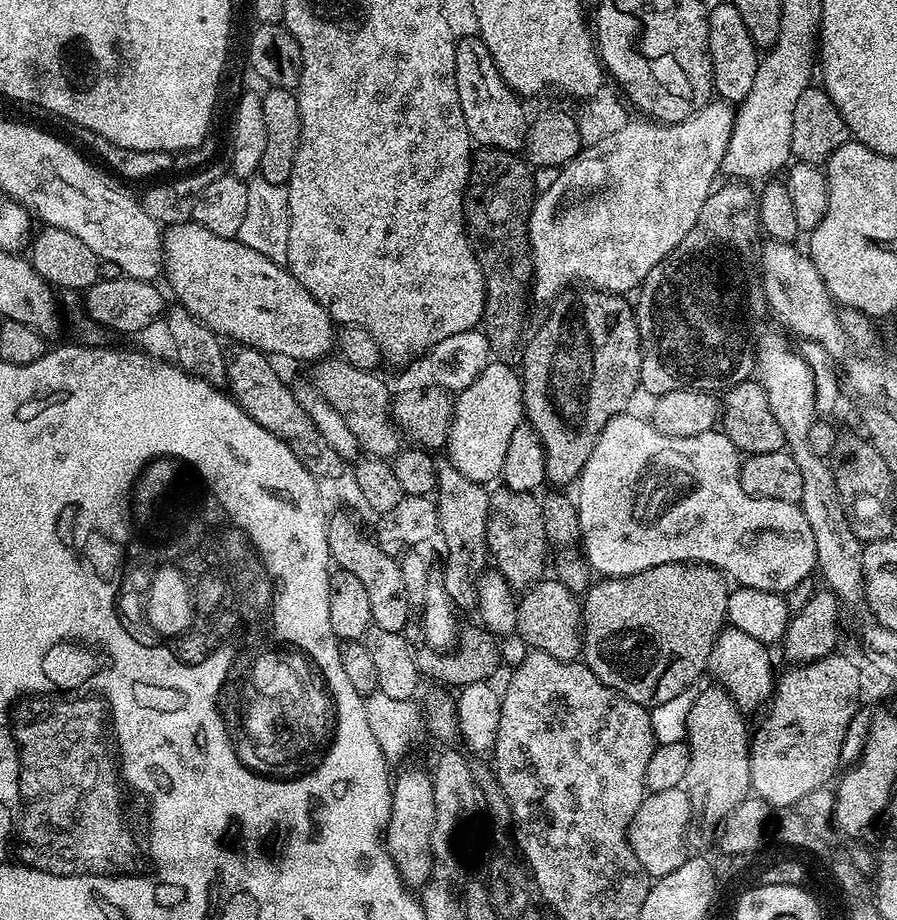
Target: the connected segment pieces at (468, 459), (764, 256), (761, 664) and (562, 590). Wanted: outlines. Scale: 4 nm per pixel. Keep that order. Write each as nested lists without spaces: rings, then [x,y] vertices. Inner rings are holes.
[[[489,362],[478,378],[455,397],[446,458],[476,484],[495,481],[502,462],[506,462],[510,438],[525,416],[521,373],[511,364]]]
[[[782,240],[763,241],[758,252],[758,272],[766,278],[764,301],[778,319],[792,331],[806,338],[805,341],[817,344],[835,361],[842,359],[848,349],[848,341],[835,308],[835,301],[826,290],[817,267],[803,252],[795,252],[791,243]]]
[[[728,626],[720,632],[710,652],[710,658],[707,659],[706,670],[709,677],[712,676],[717,685],[731,694],[732,700],[745,714],[751,714],[760,706],[762,708],[775,691],[776,672],[772,670],[770,652],[767,645],[751,638],[750,634]]]
[[[558,579],[539,580],[519,597],[515,633],[525,640],[529,649],[545,652],[559,660],[575,661],[582,652],[582,604],[577,593],[562,586]]]

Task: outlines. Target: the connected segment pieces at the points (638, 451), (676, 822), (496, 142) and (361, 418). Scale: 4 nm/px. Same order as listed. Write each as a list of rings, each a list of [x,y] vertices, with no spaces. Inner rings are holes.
[[[628,410],[617,411],[606,422],[603,432],[596,439],[594,450],[590,454],[586,466],[581,470],[579,480],[574,485],[582,551],[588,561],[589,569],[604,578],[619,578],[642,574],[642,570],[650,570],[654,566],[691,562],[709,564],[712,568],[724,573],[729,581],[735,582],[741,588],[753,588],[781,594],[796,588],[803,579],[811,577],[817,571],[814,531],[811,530],[810,523],[807,522],[806,514],[803,513],[799,503],[769,499],[763,495],[752,495],[742,490],[742,482],[739,481],[741,461],[742,454],[722,430],[694,434],[690,438],[670,438],[659,432],[647,419],[632,417]]]
[[[683,787],[648,792],[645,795],[628,824],[628,845],[649,877],[659,878],[670,874],[670,870],[678,870],[678,866],[682,866],[682,862],[688,859],[690,848],[686,841],[693,820],[690,798]]]
[[[461,35],[456,41],[454,70],[458,82],[458,102],[462,102],[462,114],[466,118],[466,130],[477,145],[485,148],[501,148],[504,152],[519,153],[524,147],[524,136],[528,133],[529,113],[524,113],[521,97],[498,74],[490,50],[479,35]]]
[[[325,358],[315,365],[310,375],[310,383],[319,390],[322,398],[342,414],[346,426],[358,438],[361,449],[372,458],[391,458],[401,451],[402,433],[392,418],[392,400],[388,388],[379,380],[376,372],[358,370],[350,366],[343,358]]]

